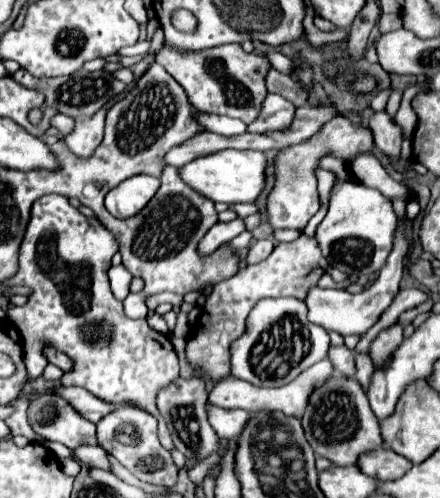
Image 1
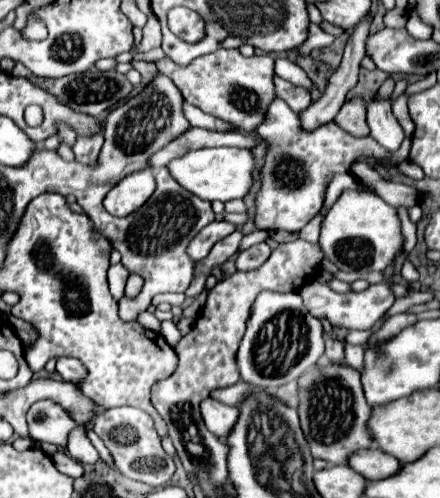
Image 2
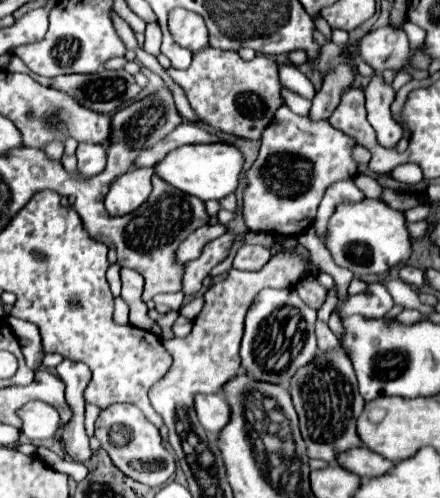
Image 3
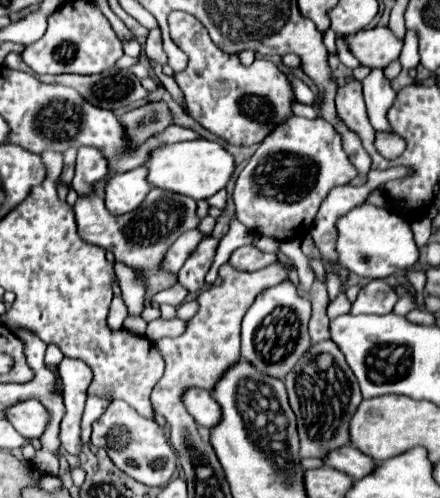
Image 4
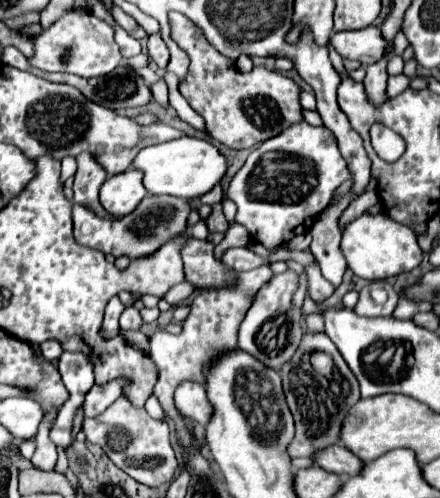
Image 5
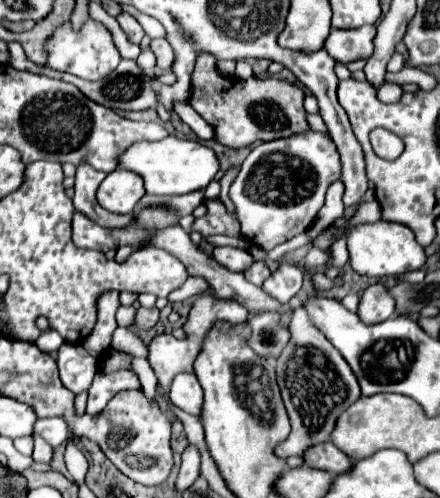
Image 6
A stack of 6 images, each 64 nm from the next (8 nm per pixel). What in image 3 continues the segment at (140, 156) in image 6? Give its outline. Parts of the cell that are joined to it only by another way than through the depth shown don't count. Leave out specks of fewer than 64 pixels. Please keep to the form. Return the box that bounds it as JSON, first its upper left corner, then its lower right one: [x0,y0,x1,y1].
[154,142,244,200]

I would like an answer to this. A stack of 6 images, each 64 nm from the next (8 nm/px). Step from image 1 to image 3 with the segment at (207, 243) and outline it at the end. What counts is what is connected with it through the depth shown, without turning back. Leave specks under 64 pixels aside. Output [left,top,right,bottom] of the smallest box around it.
[176,223,226,264]

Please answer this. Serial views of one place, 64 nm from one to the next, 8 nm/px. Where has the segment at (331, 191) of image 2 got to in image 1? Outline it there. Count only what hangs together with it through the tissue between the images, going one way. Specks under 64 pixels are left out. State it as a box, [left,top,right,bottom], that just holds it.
[319,156,350,180]

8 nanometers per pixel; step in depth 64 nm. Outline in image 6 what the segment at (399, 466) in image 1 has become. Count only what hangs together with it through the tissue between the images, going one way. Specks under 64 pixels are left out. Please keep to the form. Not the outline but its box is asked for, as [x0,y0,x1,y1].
[302,442,352,474]

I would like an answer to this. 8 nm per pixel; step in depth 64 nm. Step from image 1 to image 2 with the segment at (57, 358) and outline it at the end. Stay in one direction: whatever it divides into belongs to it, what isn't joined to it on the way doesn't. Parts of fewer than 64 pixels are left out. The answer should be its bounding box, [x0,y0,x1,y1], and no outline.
[56,356,88,388]

